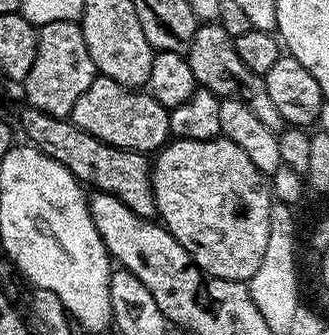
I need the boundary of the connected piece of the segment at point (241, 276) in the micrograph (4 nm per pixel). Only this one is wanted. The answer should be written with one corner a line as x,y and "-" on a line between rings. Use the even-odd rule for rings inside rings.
223,136
206,140
177,138
161,146
155,158
150,169
159,221
204,273
222,280
247,282
258,272
258,264
262,264
266,252
266,239
270,236
270,208
274,199
265,175
254,168
250,156
246,156
238,144

